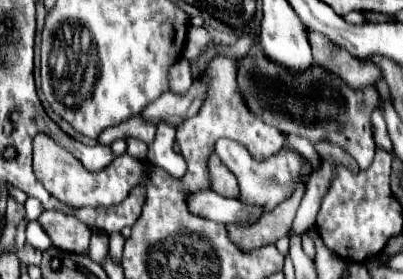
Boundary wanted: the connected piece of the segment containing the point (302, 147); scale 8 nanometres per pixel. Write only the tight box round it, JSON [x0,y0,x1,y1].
[286,134,322,171]

